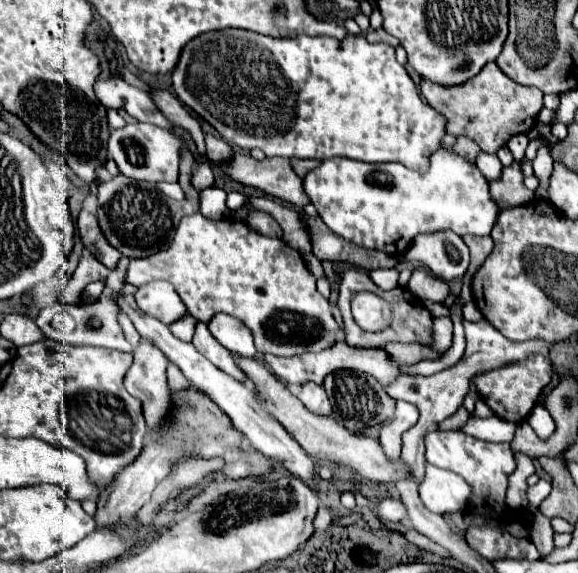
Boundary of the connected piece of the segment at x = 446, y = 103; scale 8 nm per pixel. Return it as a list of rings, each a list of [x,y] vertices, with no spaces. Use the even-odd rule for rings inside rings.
[[[496,62],[486,64],[480,74],[460,86],[440,86],[430,80],[422,80],[420,92],[428,106],[446,118],[446,134],[464,134],[488,154],[498,152],[510,136],[520,132],[526,134],[536,124],[536,114],[542,110],[542,92],[532,86],[518,86],[502,74]]]

